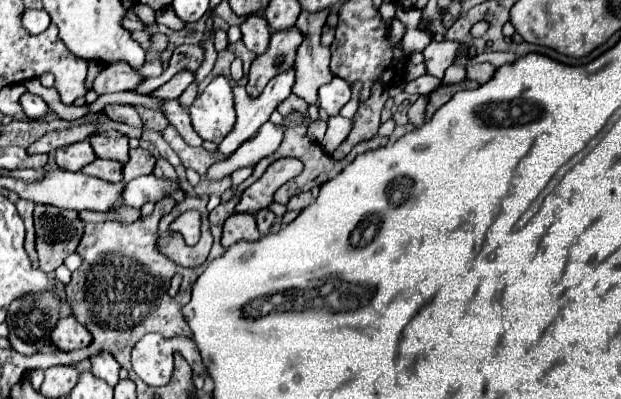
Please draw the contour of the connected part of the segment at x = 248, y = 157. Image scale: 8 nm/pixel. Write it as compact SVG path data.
M265 122L247 142L243 142L237 152L233 152L227 160L217 162L213 168L209 168L211 180L221 180L225 174L235 172L237 168L257 164L261 158L273 154L277 146L283 140L283 126L275 126L271 122Z

